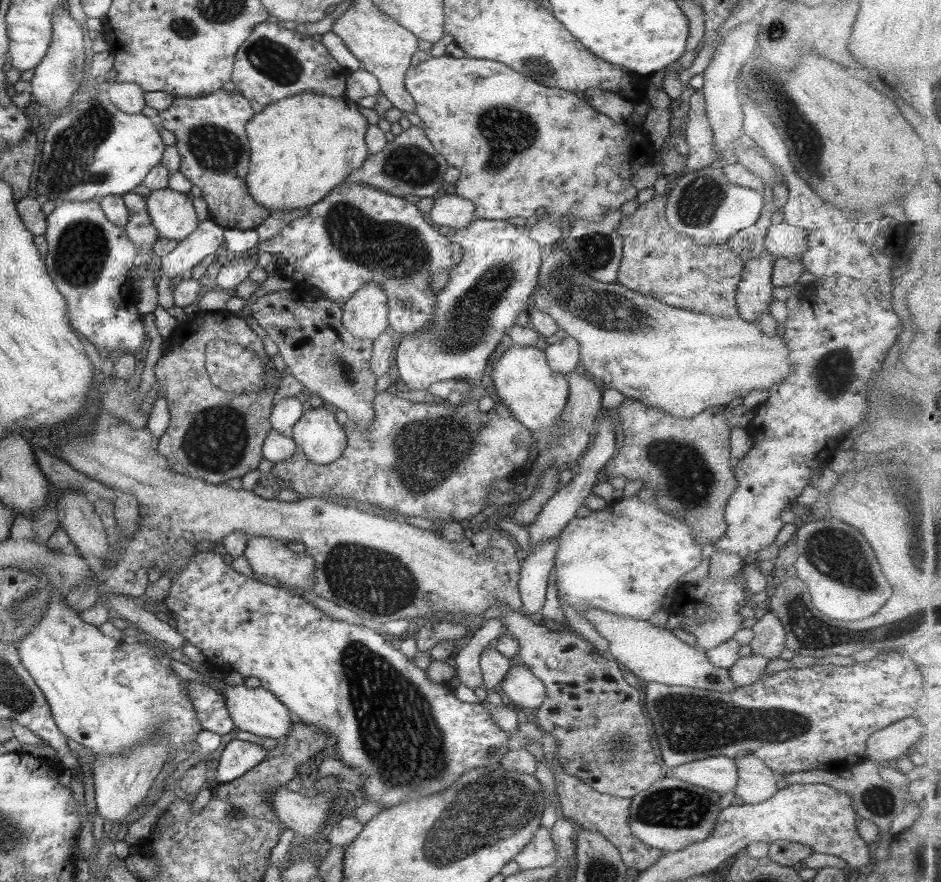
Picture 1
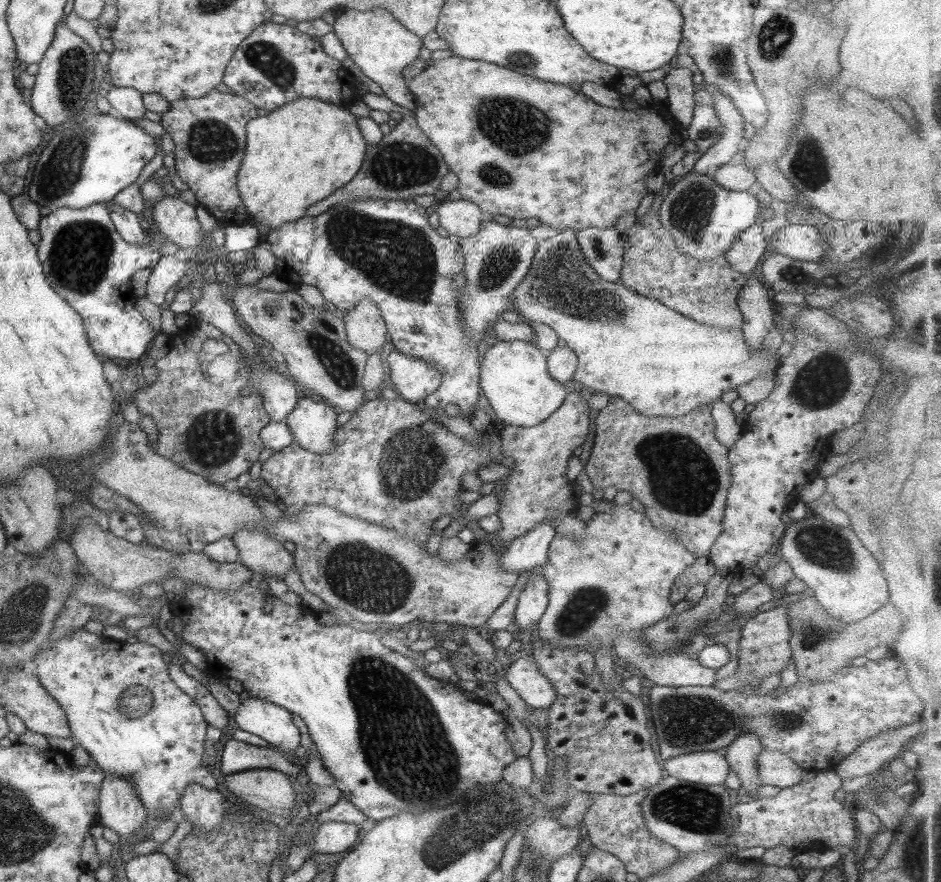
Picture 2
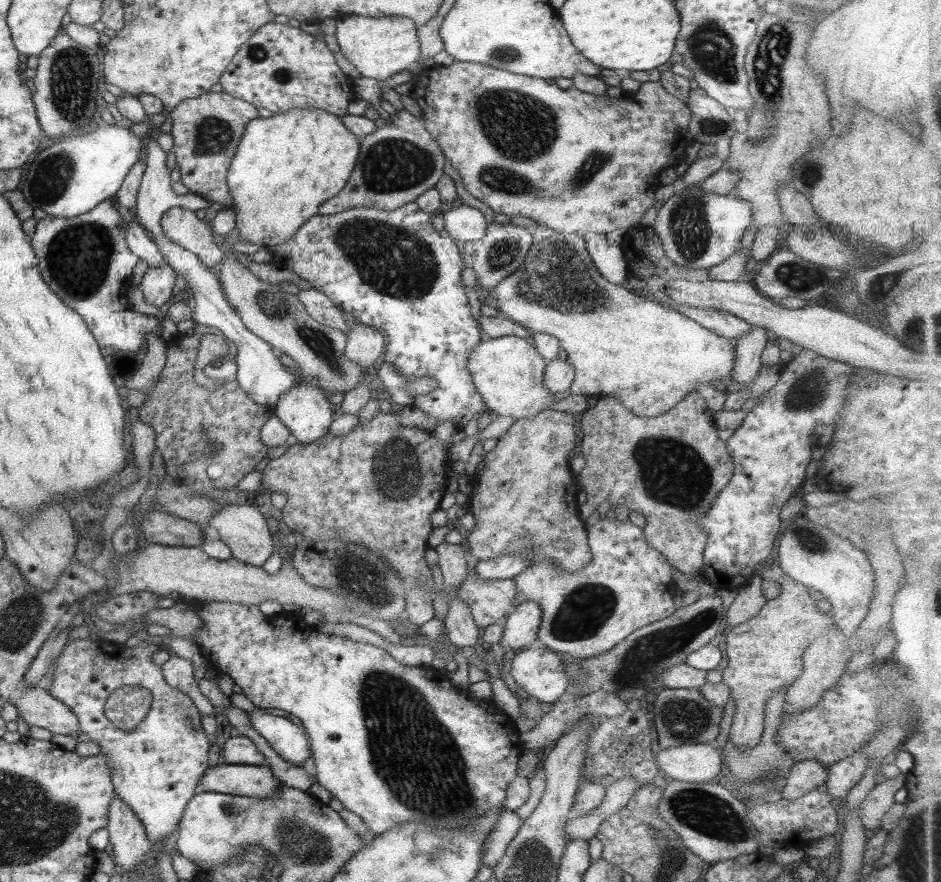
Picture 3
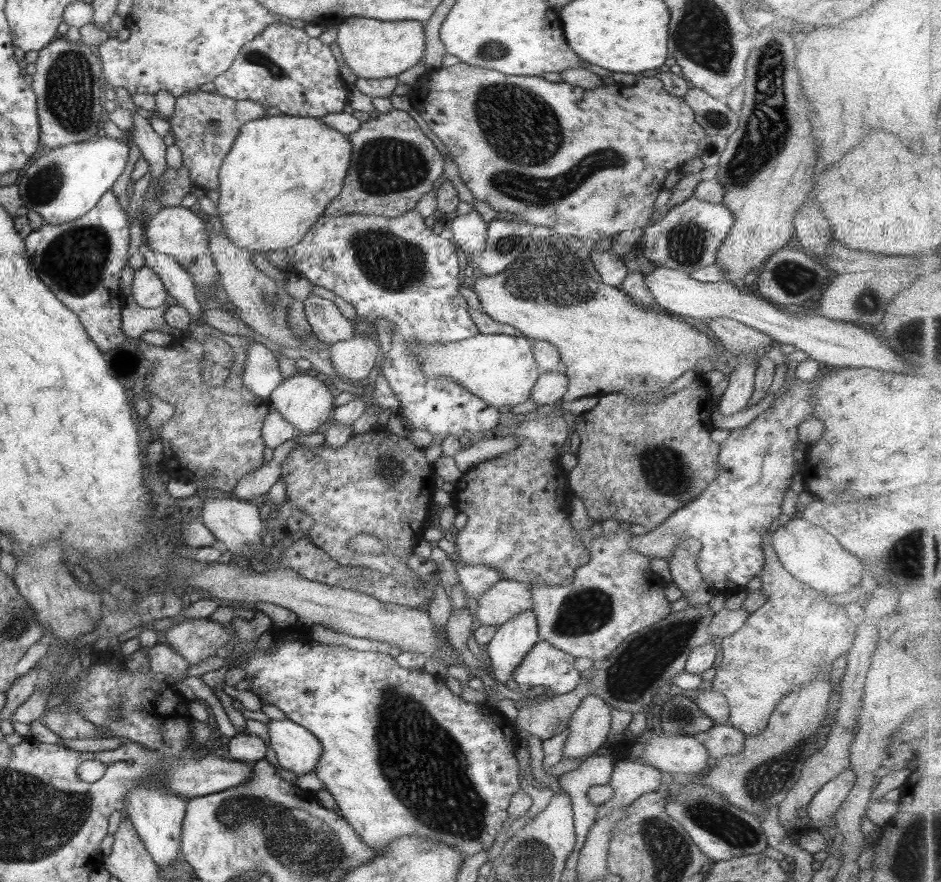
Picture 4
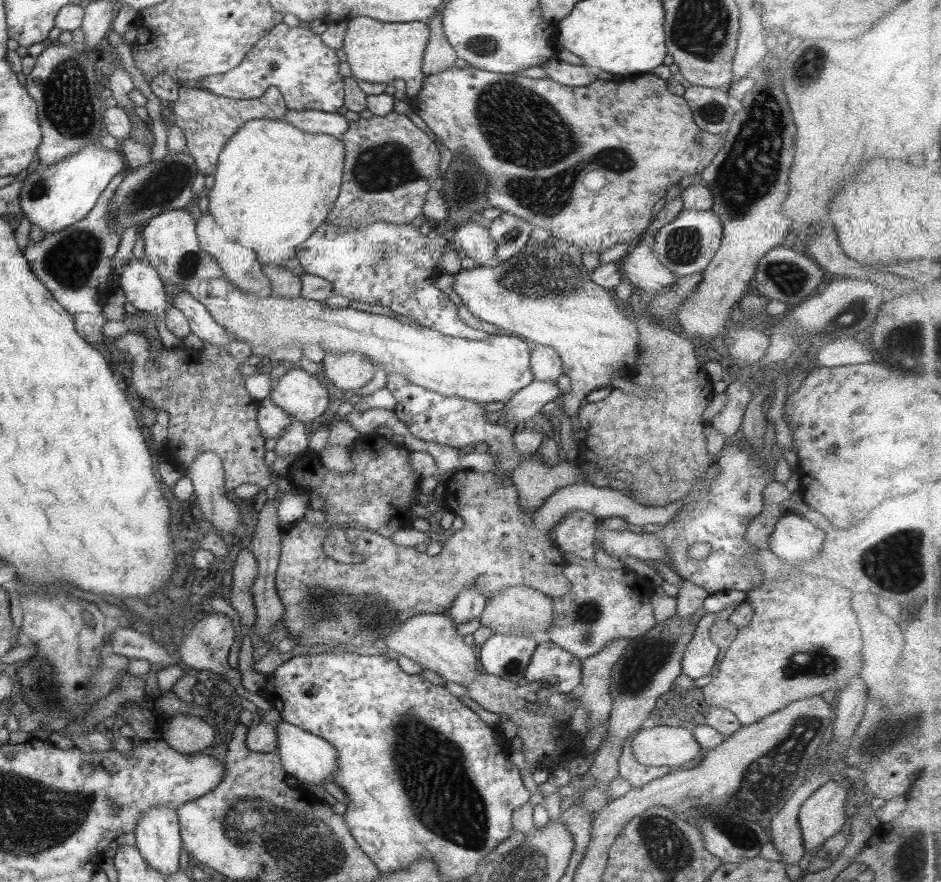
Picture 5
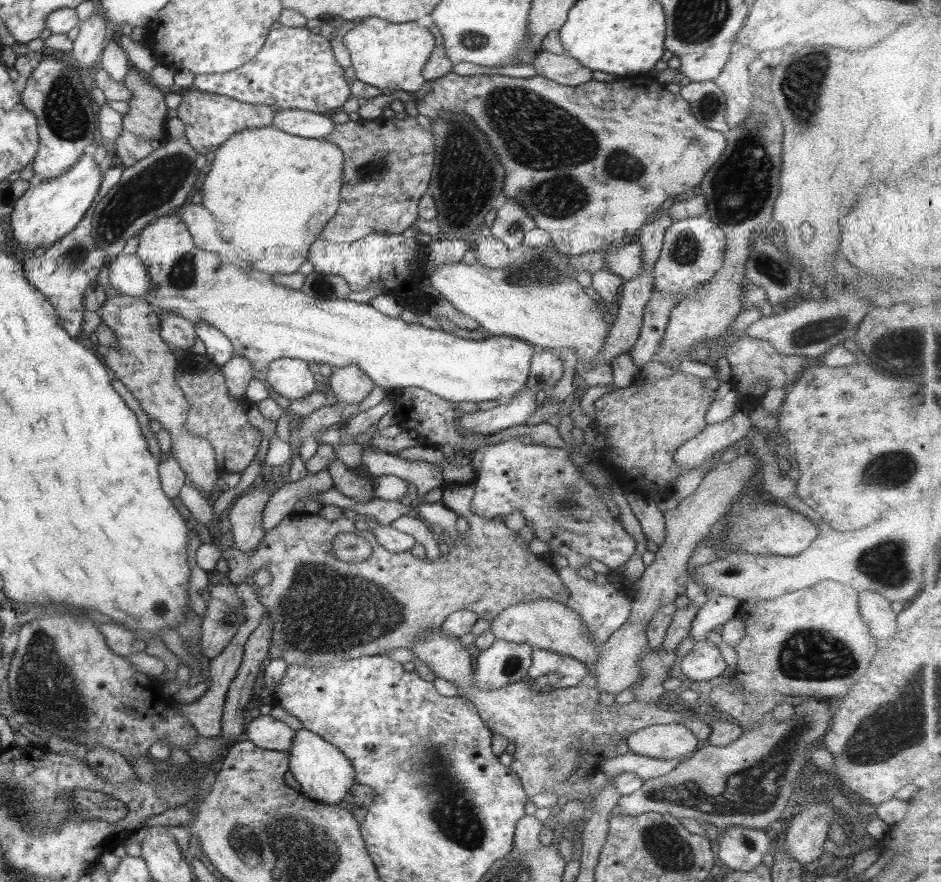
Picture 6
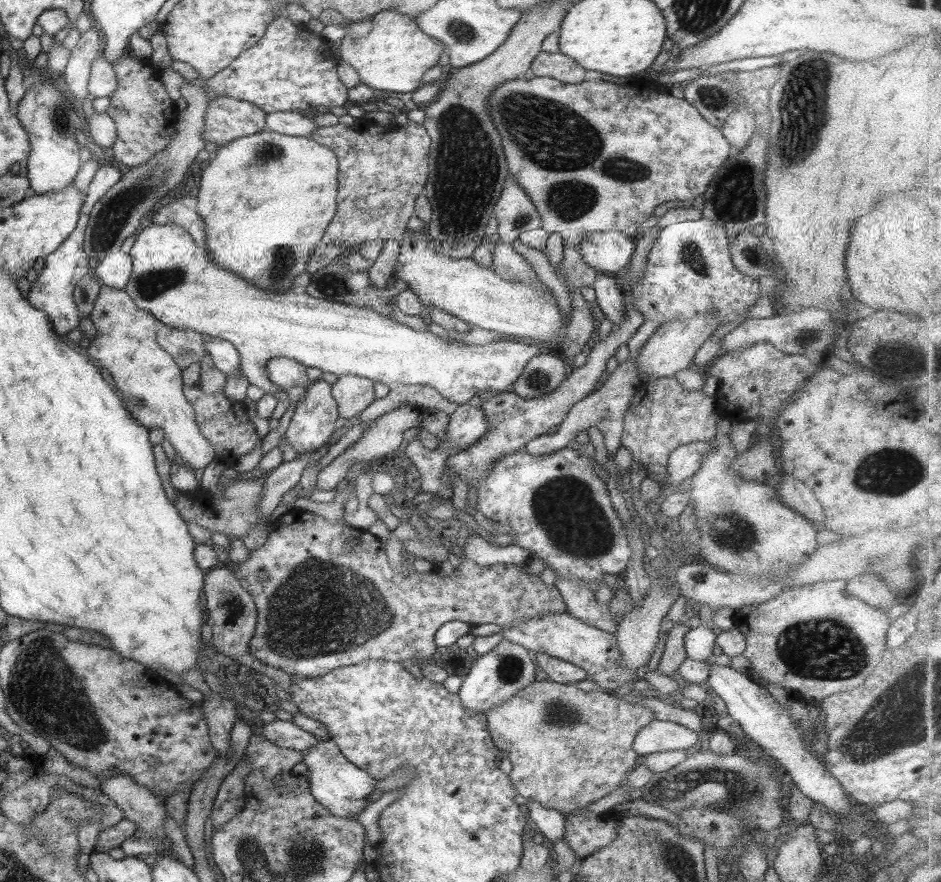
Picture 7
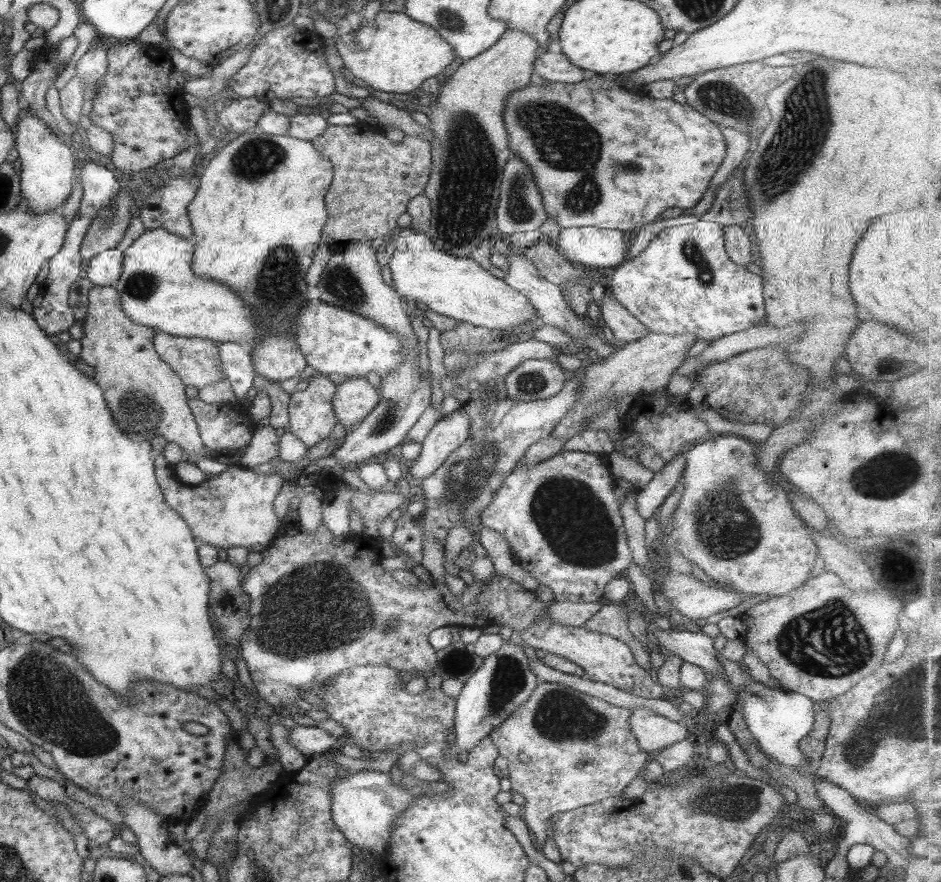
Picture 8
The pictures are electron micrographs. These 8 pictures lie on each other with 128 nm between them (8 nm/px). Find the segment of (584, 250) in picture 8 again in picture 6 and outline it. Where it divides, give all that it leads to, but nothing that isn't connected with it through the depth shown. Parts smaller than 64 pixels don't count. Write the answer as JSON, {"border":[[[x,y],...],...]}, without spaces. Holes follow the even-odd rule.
{"border":[[[637,241],[620,246],[607,246],[603,251],[605,270],[619,276],[624,282],[636,278],[642,272],[641,245]]]}

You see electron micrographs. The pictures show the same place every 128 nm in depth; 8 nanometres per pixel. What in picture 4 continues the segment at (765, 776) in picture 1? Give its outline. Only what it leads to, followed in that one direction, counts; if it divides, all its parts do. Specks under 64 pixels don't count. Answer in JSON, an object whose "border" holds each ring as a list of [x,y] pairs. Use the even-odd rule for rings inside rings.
{"border":[[[768,534],[763,536],[761,544],[764,555],[761,567],[759,591],[765,595],[765,602],[761,606],[753,607],[743,624],[735,633],[727,635],[721,641],[721,662],[715,668],[711,680],[711,691],[717,691],[725,697],[729,708],[728,723],[739,730],[744,736],[755,736],[765,728],[769,715],[775,705],[787,693],[797,689],[799,685],[813,679],[815,673],[831,670],[832,661],[841,652],[849,650],[856,625],[845,616],[844,606],[835,606],[827,600],[827,594],[817,592],[811,586],[795,580],[787,570],[780,565],[773,550],[771,538]]]}

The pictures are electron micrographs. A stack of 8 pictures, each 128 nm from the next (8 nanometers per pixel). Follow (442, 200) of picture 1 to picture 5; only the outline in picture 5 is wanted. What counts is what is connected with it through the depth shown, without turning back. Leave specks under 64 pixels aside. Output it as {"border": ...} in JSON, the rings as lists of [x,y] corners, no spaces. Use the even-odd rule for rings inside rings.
{"border":[[[467,221],[455,229],[453,236],[449,239],[449,243],[457,250],[461,257],[468,256],[475,262],[475,266],[491,265],[495,262],[495,249],[497,244],[493,242],[493,238],[489,236],[488,229],[483,224]]]}

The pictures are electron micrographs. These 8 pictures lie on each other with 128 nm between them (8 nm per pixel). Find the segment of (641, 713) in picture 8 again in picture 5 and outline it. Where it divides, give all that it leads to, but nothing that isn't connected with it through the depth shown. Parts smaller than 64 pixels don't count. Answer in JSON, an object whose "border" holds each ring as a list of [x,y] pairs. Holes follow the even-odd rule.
{"border":[[[684,726],[641,729],[631,741],[633,759],[642,766],[683,767],[700,752],[699,741]]]}

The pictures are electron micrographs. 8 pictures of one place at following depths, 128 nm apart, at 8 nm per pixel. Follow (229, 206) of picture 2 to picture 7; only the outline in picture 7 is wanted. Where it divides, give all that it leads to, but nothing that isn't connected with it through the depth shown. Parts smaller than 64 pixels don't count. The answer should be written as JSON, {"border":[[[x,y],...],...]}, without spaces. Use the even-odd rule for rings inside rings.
{"border":[[[215,97],[205,109],[201,138],[222,147],[235,138],[265,130],[265,116],[260,108],[248,102]]]}

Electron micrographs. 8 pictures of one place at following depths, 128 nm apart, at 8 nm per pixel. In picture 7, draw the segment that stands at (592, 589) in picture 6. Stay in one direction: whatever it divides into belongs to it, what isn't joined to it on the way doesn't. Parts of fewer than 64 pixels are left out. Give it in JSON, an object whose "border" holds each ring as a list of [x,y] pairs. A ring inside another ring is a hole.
{"border":[[[567,578],[555,579],[553,585],[559,591],[567,613],[589,626],[614,634],[619,617],[611,615],[607,603],[599,603],[593,597],[593,590],[571,583]]]}

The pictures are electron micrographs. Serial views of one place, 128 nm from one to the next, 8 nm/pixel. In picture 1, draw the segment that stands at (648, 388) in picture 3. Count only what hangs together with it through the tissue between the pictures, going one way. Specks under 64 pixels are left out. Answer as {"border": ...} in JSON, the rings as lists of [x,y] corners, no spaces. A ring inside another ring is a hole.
{"border":[[[563,241],[543,249],[537,283],[530,295],[529,310],[547,314],[560,329],[579,344],[578,370],[603,390],[613,390],[638,400],[655,415],[692,418],[708,407],[725,406],[749,390],[768,390],[789,376],[788,347],[779,336],[765,336],[751,322],[733,317],[714,317],[662,304],[657,298],[635,293],[616,283],[601,283],[574,267]]]}

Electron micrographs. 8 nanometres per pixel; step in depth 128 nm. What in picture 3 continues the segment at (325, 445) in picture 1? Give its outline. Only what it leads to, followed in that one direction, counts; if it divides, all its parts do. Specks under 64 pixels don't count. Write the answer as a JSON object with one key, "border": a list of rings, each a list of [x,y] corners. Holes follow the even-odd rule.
{"border":[[[303,381],[293,384],[287,392],[279,396],[273,410],[274,416],[289,430],[291,438],[301,444],[309,444],[327,434],[337,414],[336,409],[328,402],[328,395],[311,381],[306,384]]]}

